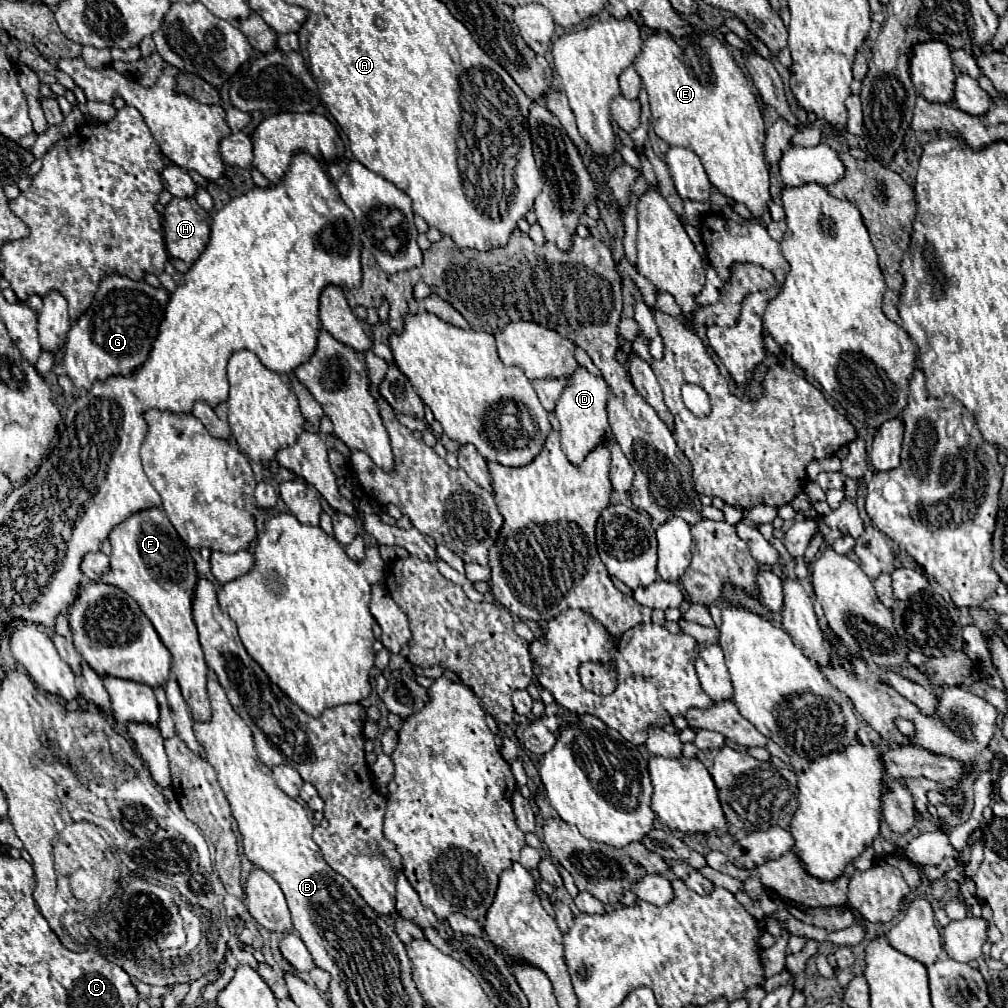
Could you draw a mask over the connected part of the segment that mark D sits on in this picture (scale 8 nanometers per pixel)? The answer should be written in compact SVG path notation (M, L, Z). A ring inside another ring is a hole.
M579 365L575 369L575 373L569 377L569 383L557 401L555 413L561 423L561 445L563 445L563 451L571 463L575 463L575 465L581 463L585 459L585 455L601 443L605 431L609 429L607 409L605 409L607 397L609 395L607 395L605 379L591 375L585 367Z

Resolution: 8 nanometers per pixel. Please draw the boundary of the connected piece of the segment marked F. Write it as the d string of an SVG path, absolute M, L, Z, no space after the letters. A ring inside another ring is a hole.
M147 507L127 517L123 523L111 529L109 543L113 547L111 567L99 577L99 581L123 589L139 603L141 611L149 617L173 657L171 673L175 675L193 717L207 721L211 717L211 705L205 689L207 665L197 639L197 629L191 619L191 599L197 571L187 547L179 539L175 527L169 523L161 507Z

